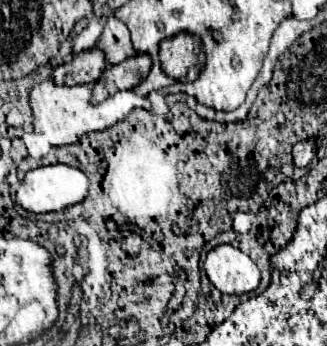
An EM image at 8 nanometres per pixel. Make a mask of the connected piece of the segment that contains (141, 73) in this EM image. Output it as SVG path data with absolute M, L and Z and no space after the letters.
M138 53L118 65L112 65L112 69L106 69L102 75L102 81L108 89L110 95L114 95L116 91L124 91L124 89L134 89L140 85L142 79L146 79L148 71L152 67L152 59L146 53Z

